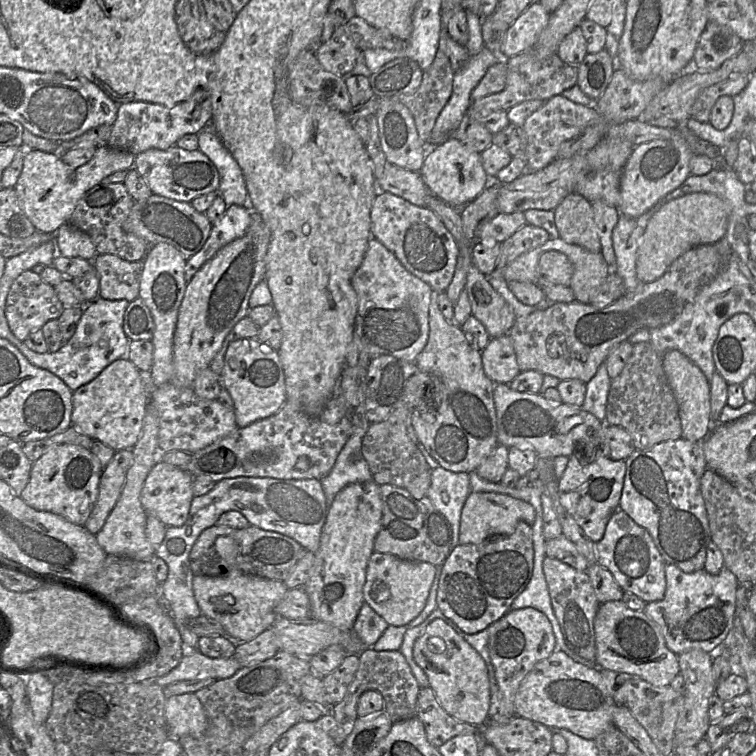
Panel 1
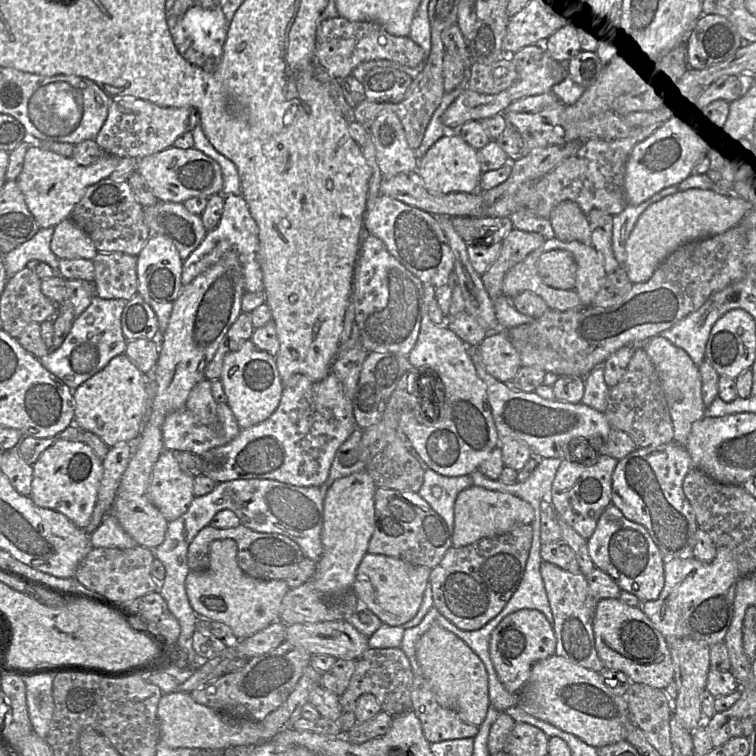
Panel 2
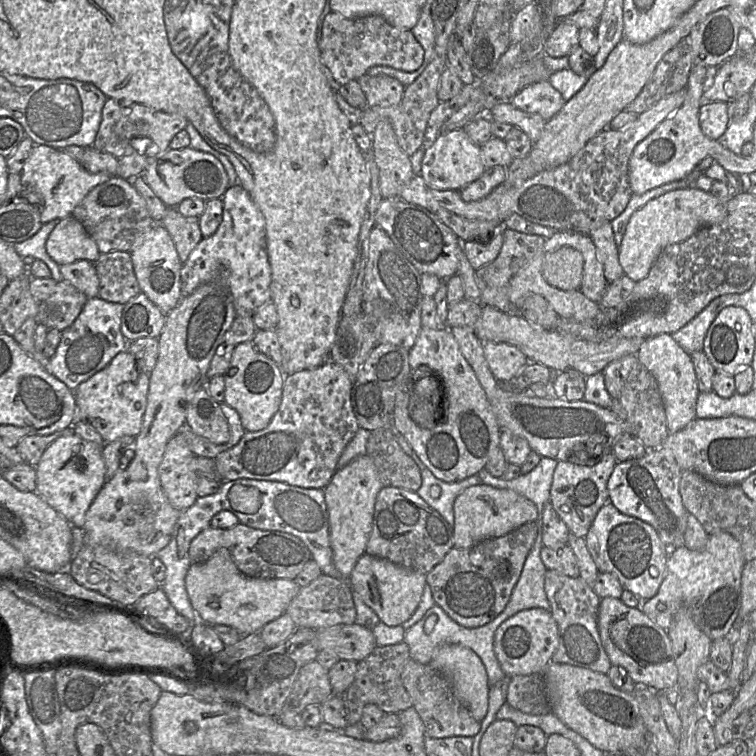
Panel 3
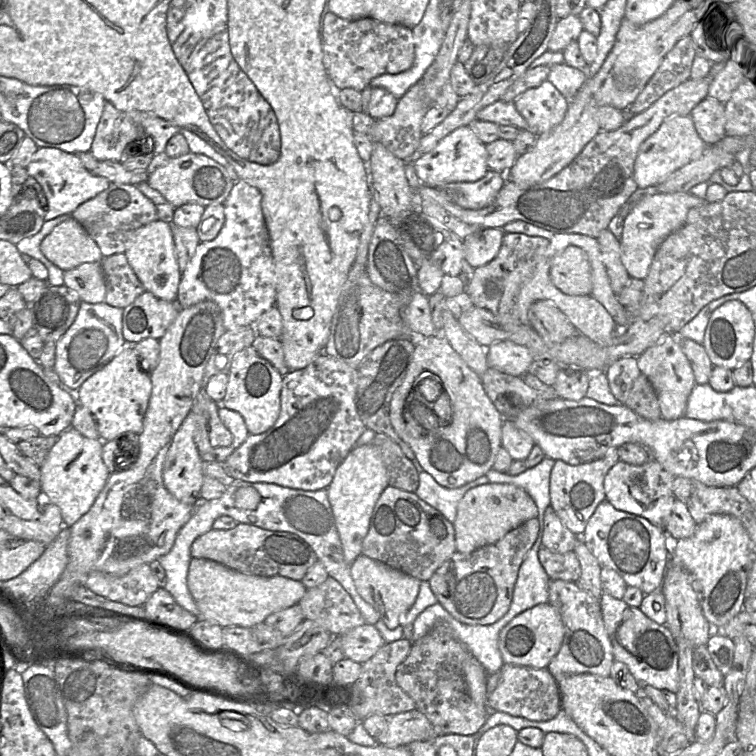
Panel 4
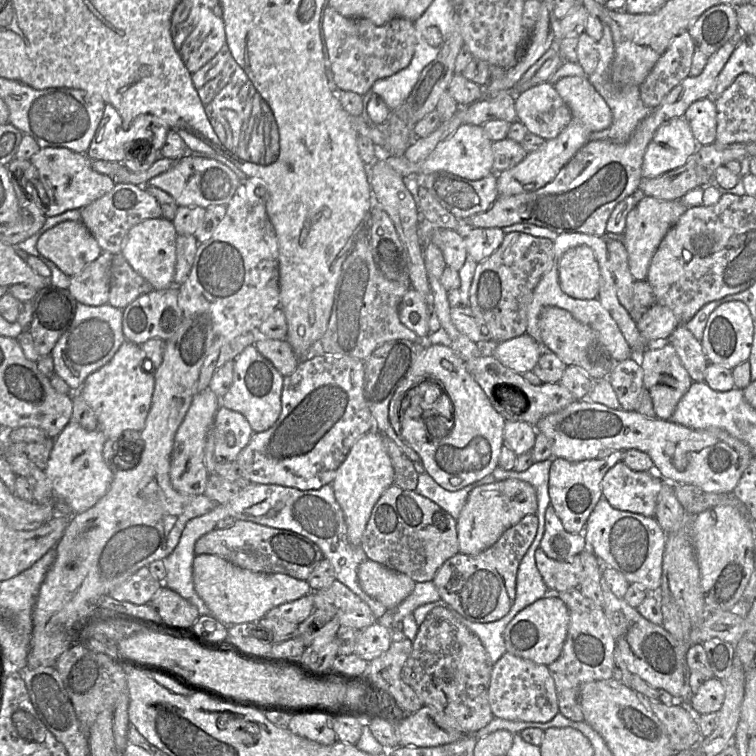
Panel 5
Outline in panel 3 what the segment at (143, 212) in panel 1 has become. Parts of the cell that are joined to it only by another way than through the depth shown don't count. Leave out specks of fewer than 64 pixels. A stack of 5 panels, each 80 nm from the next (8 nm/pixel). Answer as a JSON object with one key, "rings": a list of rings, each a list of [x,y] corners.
{"rings":[[[175,207],[168,208],[159,222],[171,236],[182,263],[187,261],[191,251],[203,238],[198,219],[182,216]]]}

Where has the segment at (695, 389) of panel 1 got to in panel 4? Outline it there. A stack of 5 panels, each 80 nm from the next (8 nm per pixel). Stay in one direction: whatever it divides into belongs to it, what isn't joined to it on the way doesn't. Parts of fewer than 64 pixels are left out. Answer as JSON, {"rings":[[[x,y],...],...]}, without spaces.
{"rings":[[[673,334],[665,335],[657,344],[637,357],[638,367],[654,387],[661,411],[661,418],[675,420],[684,417],[688,397],[696,385],[691,364],[682,351],[679,339]]]}

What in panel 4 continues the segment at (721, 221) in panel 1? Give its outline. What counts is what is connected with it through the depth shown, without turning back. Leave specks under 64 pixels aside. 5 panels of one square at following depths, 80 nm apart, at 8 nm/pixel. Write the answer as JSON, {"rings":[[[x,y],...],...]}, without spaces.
{"rings":[[[657,193],[641,200],[625,219],[621,237],[622,263],[632,278],[645,279],[655,253],[671,233],[680,229],[686,221],[689,210],[705,205],[705,199],[686,193]]]}

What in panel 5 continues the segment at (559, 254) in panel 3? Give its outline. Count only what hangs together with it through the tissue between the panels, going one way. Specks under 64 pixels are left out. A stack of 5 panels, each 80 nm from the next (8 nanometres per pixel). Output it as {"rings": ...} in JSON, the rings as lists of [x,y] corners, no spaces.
{"rings":[[[577,246],[566,251],[558,264],[558,277],[568,296],[581,300],[598,298],[601,274],[590,247]]]}

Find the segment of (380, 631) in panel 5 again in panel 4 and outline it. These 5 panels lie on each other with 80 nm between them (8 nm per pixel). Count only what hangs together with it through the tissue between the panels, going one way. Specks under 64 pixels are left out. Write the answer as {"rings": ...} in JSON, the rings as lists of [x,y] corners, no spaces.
{"rings":[[[364,624],[339,636],[346,659],[363,664],[372,658],[385,642],[375,625]]]}

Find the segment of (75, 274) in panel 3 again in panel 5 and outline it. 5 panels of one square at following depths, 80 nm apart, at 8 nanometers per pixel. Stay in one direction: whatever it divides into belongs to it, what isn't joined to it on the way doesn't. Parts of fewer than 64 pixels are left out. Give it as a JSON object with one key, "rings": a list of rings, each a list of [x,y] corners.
{"rings":[[[102,251],[99,257],[86,266],[79,274],[70,277],[69,292],[79,303],[89,306],[101,306],[108,303],[110,291],[110,268],[113,254]]]}

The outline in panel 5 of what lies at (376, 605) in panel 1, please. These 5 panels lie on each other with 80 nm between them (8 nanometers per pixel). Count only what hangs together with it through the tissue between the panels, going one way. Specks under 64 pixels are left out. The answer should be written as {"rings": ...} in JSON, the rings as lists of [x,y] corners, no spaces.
{"rings":[[[371,559],[358,566],[357,575],[362,590],[387,609],[394,609],[403,602],[416,584],[409,576]]]}

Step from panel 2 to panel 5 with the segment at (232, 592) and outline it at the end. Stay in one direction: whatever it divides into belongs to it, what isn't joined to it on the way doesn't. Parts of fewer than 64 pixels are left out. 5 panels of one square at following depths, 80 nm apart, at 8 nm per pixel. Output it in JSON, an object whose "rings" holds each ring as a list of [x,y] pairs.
{"rings":[[[211,554],[195,555],[192,563],[194,588],[211,615],[226,626],[258,622],[274,607],[295,601],[312,590],[305,580],[281,573],[258,573],[240,568]]]}

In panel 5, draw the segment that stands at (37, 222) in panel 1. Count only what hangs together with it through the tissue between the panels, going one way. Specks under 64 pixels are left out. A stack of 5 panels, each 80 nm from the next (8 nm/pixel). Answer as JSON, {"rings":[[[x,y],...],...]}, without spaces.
{"rings":[[[40,148],[29,160],[38,171],[39,179],[49,198],[46,218],[57,216],[68,210],[81,209],[110,192],[116,184],[111,177],[94,171],[91,168],[90,159],[85,154],[76,153],[67,148]]]}

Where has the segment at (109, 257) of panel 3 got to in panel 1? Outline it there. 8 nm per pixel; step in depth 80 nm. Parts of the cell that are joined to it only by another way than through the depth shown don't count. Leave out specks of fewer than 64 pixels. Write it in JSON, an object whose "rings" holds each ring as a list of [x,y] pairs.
{"rings":[[[97,254],[92,264],[99,275],[100,298],[131,302],[139,297],[141,261],[129,262],[117,255]]]}

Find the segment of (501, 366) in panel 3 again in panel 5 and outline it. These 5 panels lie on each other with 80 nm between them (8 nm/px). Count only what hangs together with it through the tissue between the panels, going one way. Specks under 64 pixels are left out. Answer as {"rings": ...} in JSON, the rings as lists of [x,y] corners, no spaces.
{"rings":[[[527,333],[493,345],[492,355],[511,370],[524,374],[532,371],[544,347]]]}

